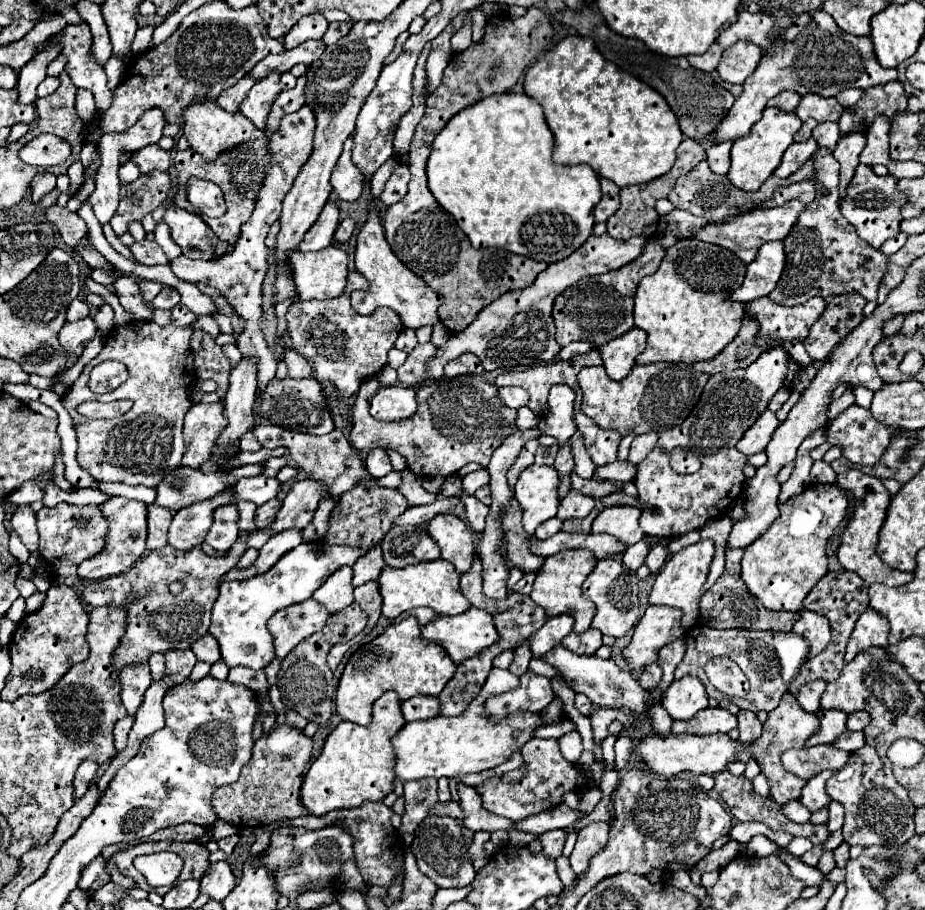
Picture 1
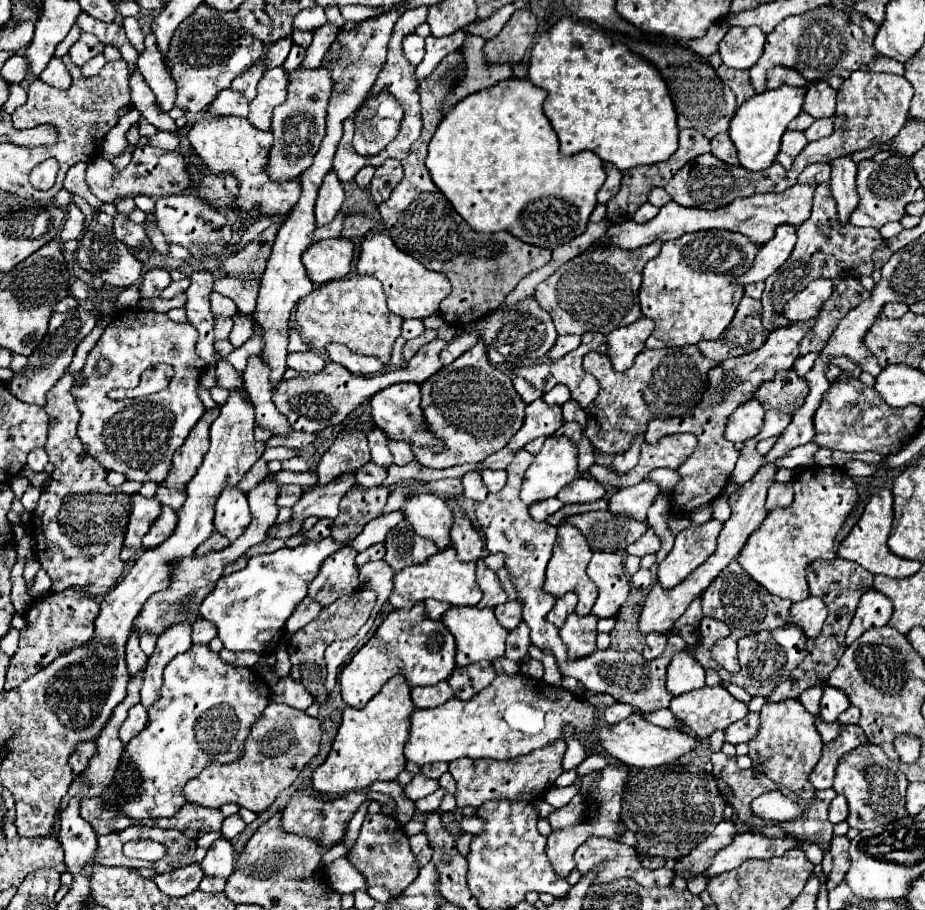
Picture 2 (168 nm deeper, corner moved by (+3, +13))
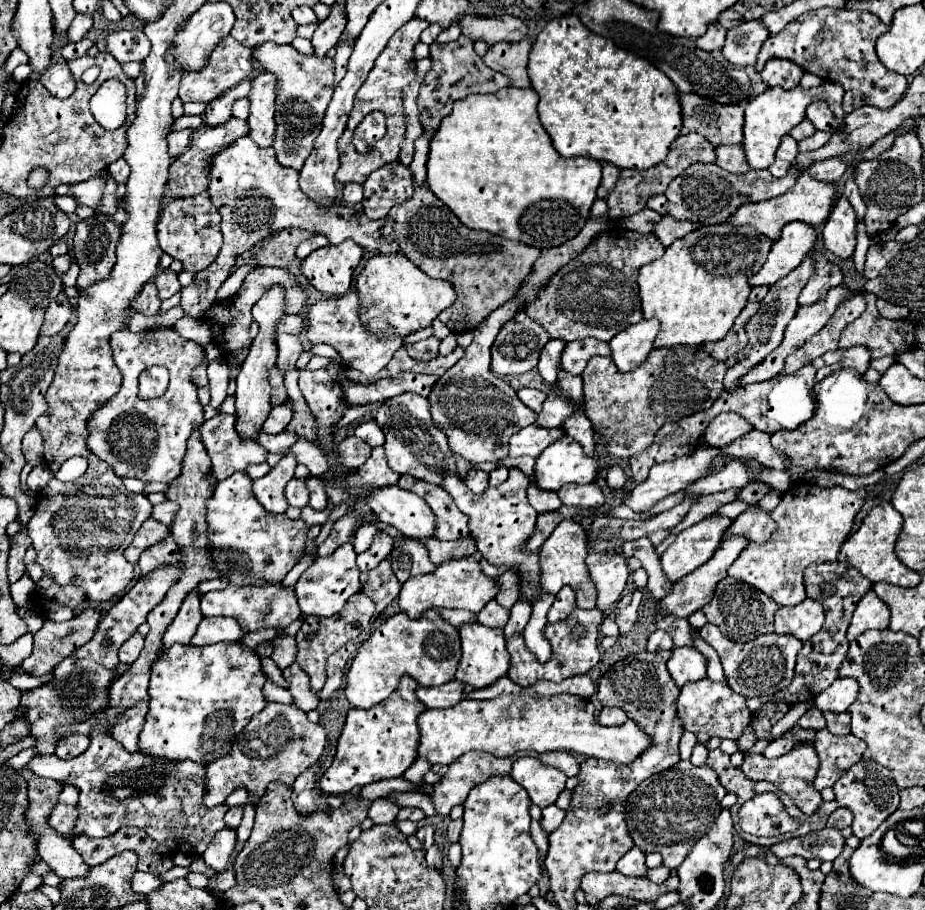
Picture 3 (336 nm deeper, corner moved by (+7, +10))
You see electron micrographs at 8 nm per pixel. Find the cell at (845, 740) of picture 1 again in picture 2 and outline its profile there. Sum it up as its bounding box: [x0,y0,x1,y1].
[816,720,840,742]

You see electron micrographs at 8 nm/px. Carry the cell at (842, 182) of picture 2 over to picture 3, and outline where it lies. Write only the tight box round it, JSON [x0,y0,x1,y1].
[822,195,856,259]

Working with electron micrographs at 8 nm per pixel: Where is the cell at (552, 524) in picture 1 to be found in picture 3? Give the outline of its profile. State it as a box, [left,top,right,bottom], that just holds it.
[528,485,562,513]

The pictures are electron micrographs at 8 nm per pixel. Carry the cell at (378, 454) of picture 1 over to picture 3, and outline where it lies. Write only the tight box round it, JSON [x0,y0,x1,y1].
[356,421,384,447]

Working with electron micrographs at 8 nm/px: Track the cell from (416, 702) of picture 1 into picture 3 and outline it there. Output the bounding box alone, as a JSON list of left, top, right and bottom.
[416,681,462,707]

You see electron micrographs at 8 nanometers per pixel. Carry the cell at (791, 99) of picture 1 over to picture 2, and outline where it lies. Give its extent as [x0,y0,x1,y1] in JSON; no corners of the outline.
[766,66,808,90]

